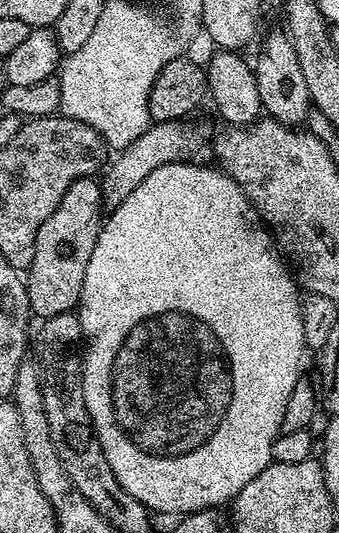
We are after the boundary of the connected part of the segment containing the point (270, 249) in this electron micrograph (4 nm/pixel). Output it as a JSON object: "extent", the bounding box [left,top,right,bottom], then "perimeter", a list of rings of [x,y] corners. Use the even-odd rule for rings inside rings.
{"extent":[78,161,306,516],"perimeter":[[[187,161],[154,168],[154,172],[150,172],[150,176],[146,176],[146,180],[142,180],[142,184],[138,184],[138,188],[134,188],[134,192],[130,192],[130,196],[126,196],[126,200],[122,200],[122,204],[115,206],[109,213],[112,215],[109,218],[107,215],[103,219],[98,244],[94,244],[94,252],[90,252],[90,264],[86,264],[86,280],[82,280],[78,307],[80,332],[84,345],[82,350],[82,396],[86,404],[86,412],[90,416],[92,427],[96,433],[96,439],[106,456],[106,464],[110,464],[110,472],[114,472],[114,476],[118,476],[118,484],[122,484],[122,488],[126,488],[126,492],[130,492],[130,496],[134,496],[134,500],[138,500],[148,511],[155,512],[157,515],[160,513],[183,516],[195,514],[197,510],[212,510],[217,508],[216,506],[227,507],[232,499],[238,496],[238,492],[242,492],[242,488],[246,488],[246,484],[250,484],[250,480],[254,480],[254,476],[258,476],[258,472],[266,469],[269,462],[272,461],[274,440],[281,434],[282,416],[286,416],[286,400],[290,400],[290,392],[294,392],[294,384],[298,384],[302,380],[300,361],[303,360],[304,354],[306,355],[302,336],[302,316],[300,315],[302,298],[298,293],[298,283],[290,273],[268,227],[260,218],[260,213],[250,204],[250,200],[244,195],[240,185],[229,174],[219,168],[213,168],[211,165],[209,165],[210,167],[192,165],[191,161]]]}

